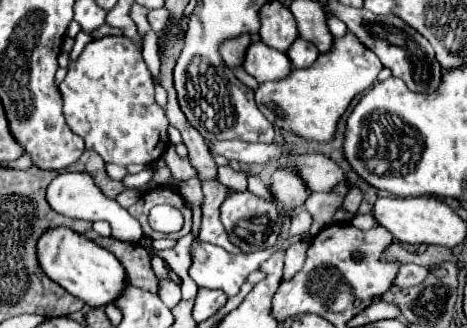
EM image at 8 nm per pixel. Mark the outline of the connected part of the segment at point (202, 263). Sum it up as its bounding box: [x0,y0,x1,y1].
[189,233,304,297]

